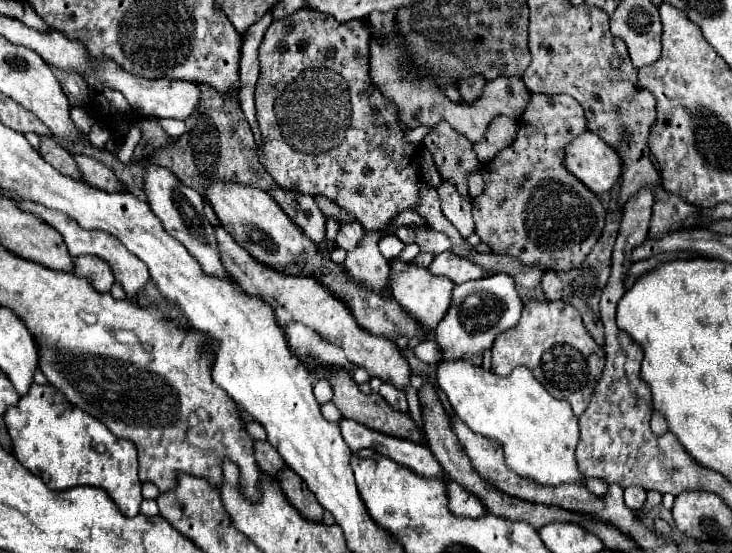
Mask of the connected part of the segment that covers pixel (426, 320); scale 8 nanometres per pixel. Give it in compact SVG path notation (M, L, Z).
M392 261L392 277L390 277L388 285L392 287L392 297L418 323L418 327L422 331L426 331L426 333L434 333L438 323L444 319L444 315L450 309L454 283L450 279L446 279L446 277L430 275L428 269L414 267L414 265L400 263L400 261Z

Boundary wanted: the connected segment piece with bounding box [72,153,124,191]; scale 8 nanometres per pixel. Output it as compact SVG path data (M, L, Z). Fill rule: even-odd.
M80 153L72 155L72 157L74 157L84 181L90 183L92 187L98 187L98 189L104 189L104 191L114 191L114 187L124 187L116 179L116 175L112 175L112 171L106 165L102 165L100 161L86 157L86 155L80 155Z

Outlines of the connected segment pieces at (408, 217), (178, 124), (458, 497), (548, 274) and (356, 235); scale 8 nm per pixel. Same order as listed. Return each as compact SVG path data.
M400 211L400 213L392 219L392 223L390 223L388 227L392 227L392 231L394 231L394 229L396 229L396 227L400 227L400 225L422 227L422 225L424 225L424 219L422 219L418 213L414 213L414 211Z
M158 119L158 125L166 131L166 135L170 137L178 137L184 133L184 121L176 121L176 119Z
M450 481L446 485L446 495L448 495L448 509L454 517L470 517L476 519L480 515L486 515L486 509L474 495L470 495L464 487L458 487L458 483Z
M544 271L542 275L542 289L544 289L544 297L548 301L558 301L560 293L562 293L562 281L558 279L558 275L554 271Z
M358 221L344 223L340 227L340 233L336 237L336 243L338 243L338 247L342 247L344 251L350 253L350 251L354 251L358 247L358 243L362 243L362 239L364 239L362 233L364 233L364 229L362 229L362 225Z

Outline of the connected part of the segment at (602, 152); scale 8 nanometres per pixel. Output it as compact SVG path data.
M592 131L582 133L566 147L566 167L596 195L606 193L622 177L624 163L616 149Z

